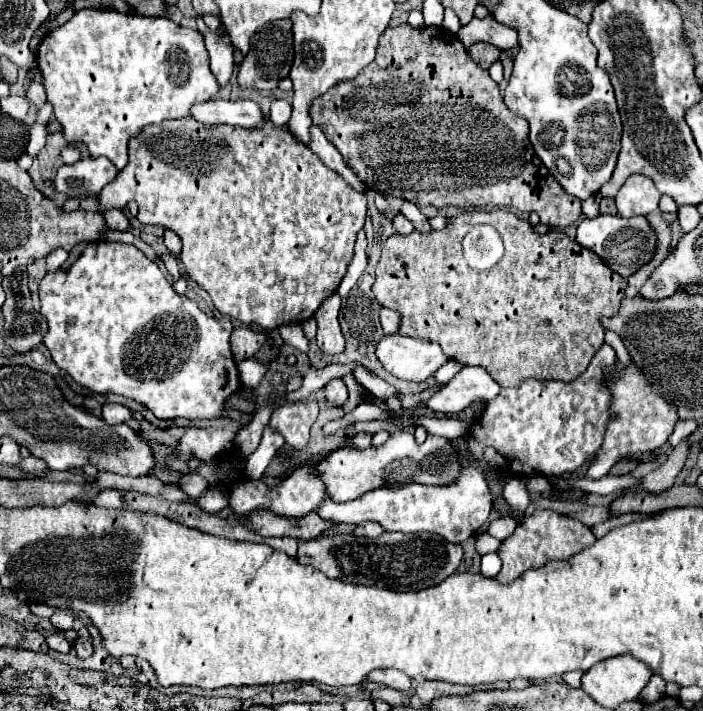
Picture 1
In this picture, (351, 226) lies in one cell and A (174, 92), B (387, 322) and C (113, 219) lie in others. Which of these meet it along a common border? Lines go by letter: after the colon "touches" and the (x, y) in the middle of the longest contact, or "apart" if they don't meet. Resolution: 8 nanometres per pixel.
A: touches (143, 130)
B: apart
C: touches (112, 209)

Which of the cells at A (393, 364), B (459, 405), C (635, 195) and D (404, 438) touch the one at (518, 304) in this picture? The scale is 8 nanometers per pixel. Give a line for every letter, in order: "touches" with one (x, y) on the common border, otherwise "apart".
A: touches (426, 341)
B: touches (487, 370)
C: apart
D: apart

